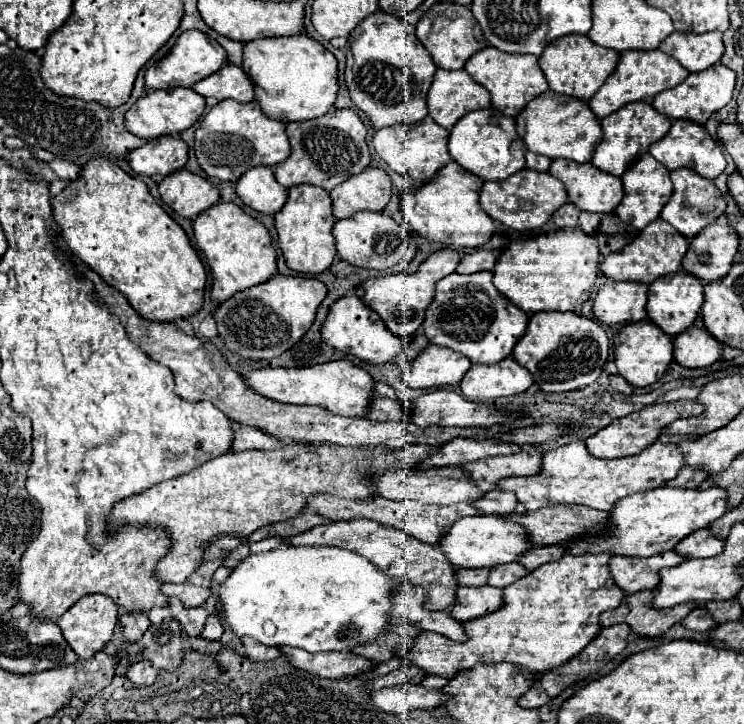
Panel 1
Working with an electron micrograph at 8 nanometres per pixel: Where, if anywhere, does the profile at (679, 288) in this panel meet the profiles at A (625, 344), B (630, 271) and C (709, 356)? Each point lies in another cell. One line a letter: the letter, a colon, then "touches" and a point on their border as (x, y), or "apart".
A: touches (659, 328)
B: touches (664, 275)
C: touches (682, 331)

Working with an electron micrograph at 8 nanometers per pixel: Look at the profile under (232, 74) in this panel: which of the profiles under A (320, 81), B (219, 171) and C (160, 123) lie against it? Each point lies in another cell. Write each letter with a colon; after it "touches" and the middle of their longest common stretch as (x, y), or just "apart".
A: touches (250, 80)
B: touches (236, 100)
C: touches (197, 93)

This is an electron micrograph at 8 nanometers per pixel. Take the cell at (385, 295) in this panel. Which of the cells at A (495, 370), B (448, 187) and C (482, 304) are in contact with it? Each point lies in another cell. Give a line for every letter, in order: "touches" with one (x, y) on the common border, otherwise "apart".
A: apart
B: touches (454, 248)
C: touches (433, 297)

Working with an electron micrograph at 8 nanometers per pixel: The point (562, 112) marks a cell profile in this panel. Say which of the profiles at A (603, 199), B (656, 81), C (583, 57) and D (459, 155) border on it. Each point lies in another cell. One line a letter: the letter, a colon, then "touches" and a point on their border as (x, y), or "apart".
A: touches (571, 159)
B: touches (593, 111)
C: touches (567, 95)
D: touches (518, 135)

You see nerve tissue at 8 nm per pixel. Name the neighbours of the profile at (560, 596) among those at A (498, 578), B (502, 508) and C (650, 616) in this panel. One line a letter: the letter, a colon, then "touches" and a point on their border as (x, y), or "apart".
A: touches (516, 581)
B: apart
C: touches (609, 610)

